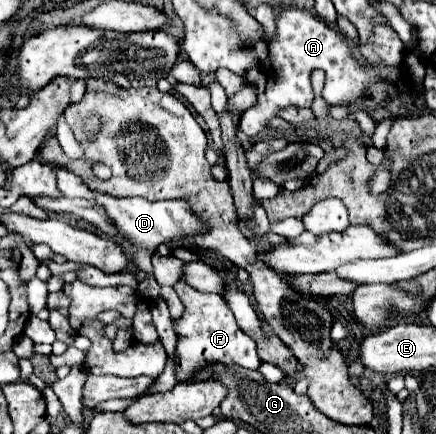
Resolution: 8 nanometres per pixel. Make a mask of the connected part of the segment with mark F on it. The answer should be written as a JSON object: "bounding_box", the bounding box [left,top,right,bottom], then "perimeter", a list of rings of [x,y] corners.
{"bounding_box":[174,282,260,382],"perimeter":[[[176,282],[174,290],[184,304],[182,316],[178,320],[174,320],[174,332],[178,336],[176,354],[174,354],[176,382],[190,380],[198,370],[202,370],[214,362],[222,362],[226,366],[238,364],[248,370],[258,370],[260,358],[256,354],[256,344],[250,342],[250,338],[246,338],[246,334],[242,334],[242,330],[238,328],[238,324],[234,320],[232,310],[226,306],[224,298],[220,298],[218,294],[202,294],[184,282]]]}

